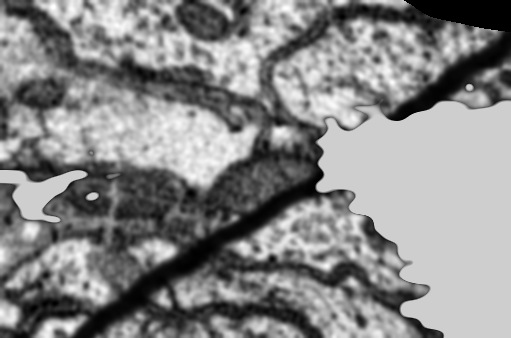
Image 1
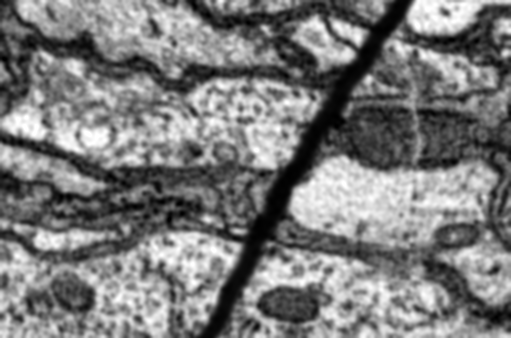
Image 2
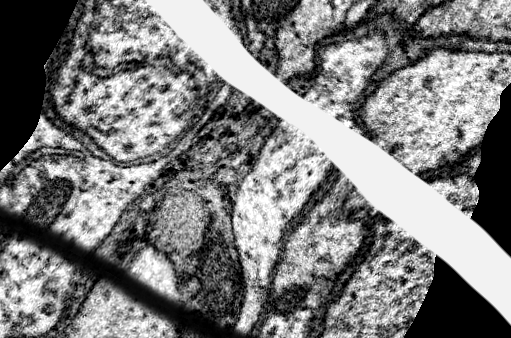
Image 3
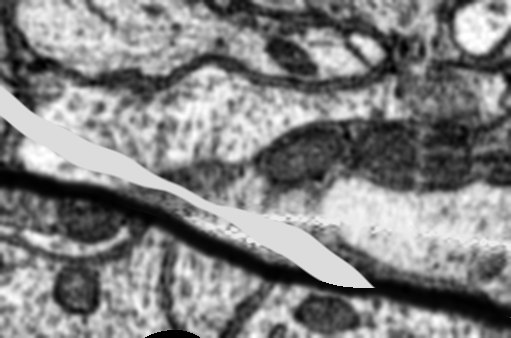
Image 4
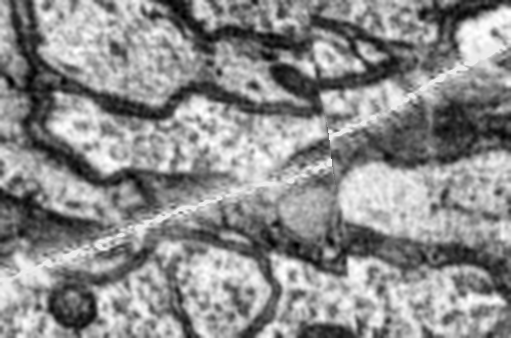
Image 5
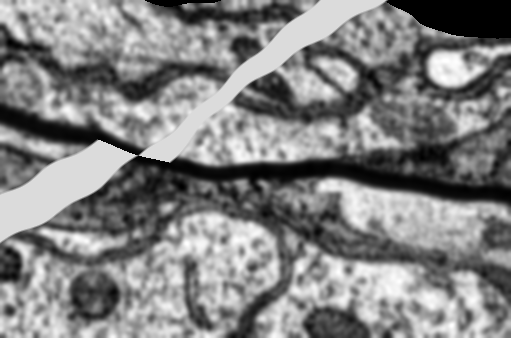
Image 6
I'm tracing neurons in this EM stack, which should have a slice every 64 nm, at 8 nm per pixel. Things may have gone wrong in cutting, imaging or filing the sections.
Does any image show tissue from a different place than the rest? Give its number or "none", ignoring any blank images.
none

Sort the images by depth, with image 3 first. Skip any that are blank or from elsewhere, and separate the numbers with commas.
3, 5, 4, 6, 2, 1

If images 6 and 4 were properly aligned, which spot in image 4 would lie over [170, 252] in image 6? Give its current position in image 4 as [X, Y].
[152, 244]

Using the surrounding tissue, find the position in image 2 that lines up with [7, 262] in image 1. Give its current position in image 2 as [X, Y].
[508, 64]

